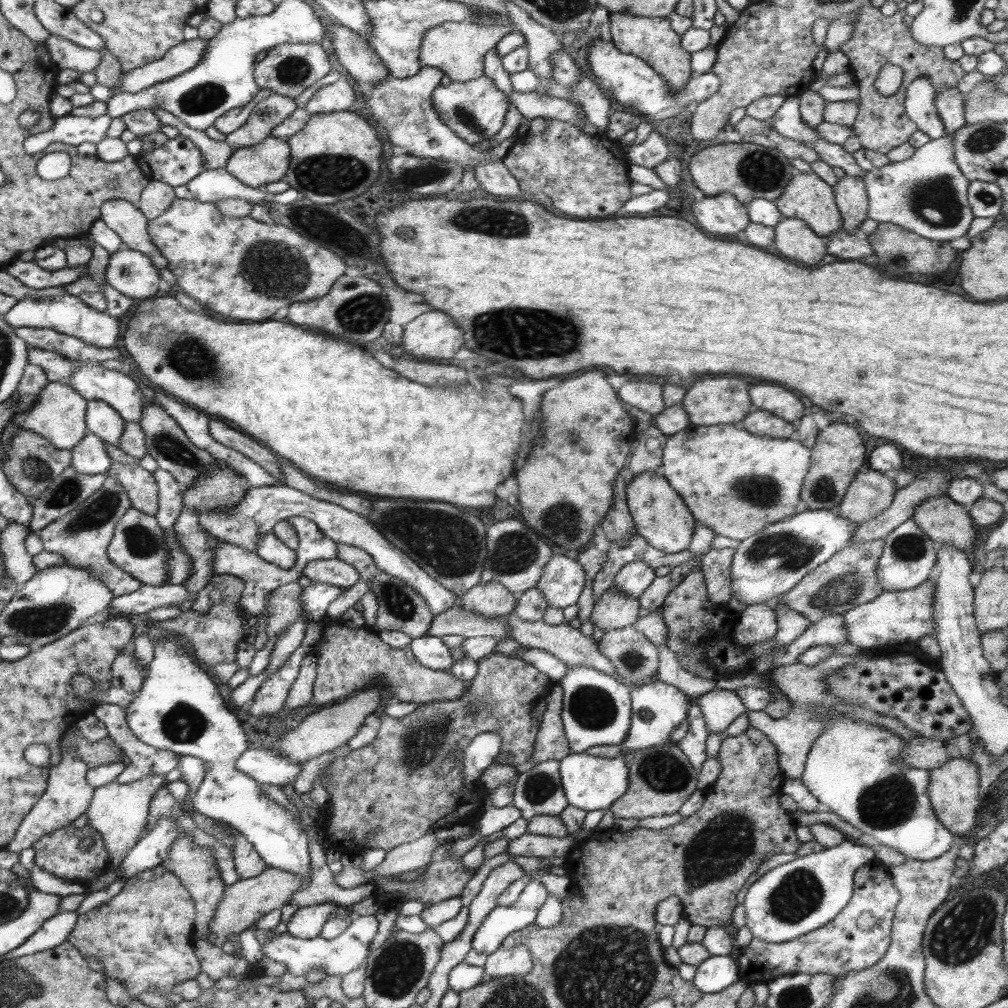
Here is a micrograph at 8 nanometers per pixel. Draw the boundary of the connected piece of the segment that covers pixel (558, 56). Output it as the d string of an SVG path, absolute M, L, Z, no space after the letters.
M560 48L550 53L552 83L548 87L548 95L558 98L568 98L568 89L578 81L579 68L565 49Z

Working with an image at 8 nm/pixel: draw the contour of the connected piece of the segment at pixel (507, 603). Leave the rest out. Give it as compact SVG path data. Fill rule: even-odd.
M500 582L478 583L462 594L459 603L483 617L507 616L514 612L517 595L504 588Z

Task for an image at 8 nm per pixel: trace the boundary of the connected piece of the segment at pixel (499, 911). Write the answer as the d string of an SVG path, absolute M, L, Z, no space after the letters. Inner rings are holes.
M529 881L527 886L523 889L518 897L518 900L510 906L498 906L496 905L474 933L472 939L472 948L478 952L484 954L492 954L498 947L501 946L501 942L512 932L526 928L529 924L532 924L536 920L538 910L546 898L548 898L548 890L544 887L542 882Z

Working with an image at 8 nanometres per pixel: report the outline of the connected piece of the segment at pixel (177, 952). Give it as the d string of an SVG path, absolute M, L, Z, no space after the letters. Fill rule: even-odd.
M160 865L127 878L120 893L106 903L79 914L67 939L84 958L86 955L92 955L100 959L104 965L105 978L118 978L132 998L138 998L140 993L146 991L167 996L174 990L174 985L185 980L195 980L200 974L200 960L192 946L194 921L195 902L190 893L170 869Z

